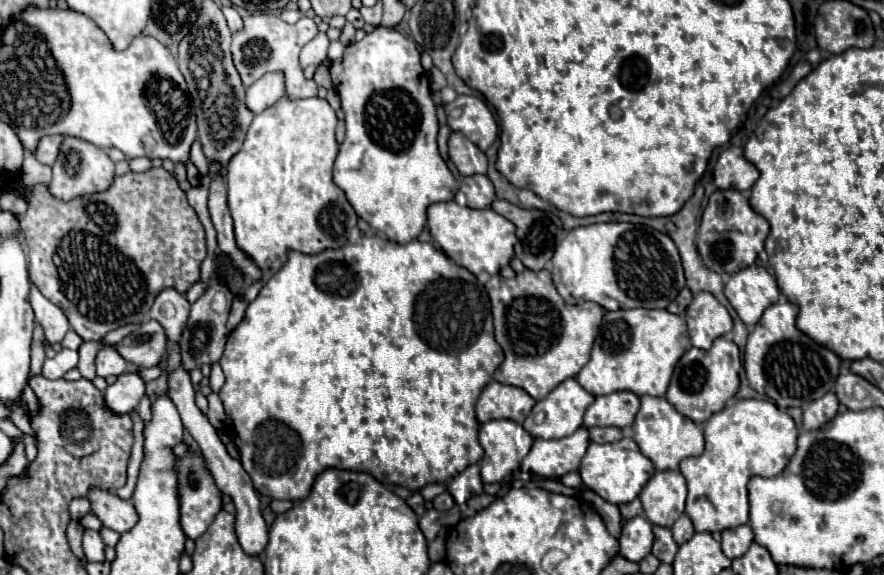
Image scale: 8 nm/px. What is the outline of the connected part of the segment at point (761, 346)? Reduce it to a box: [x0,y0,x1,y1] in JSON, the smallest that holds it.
[745,303,841,409]

